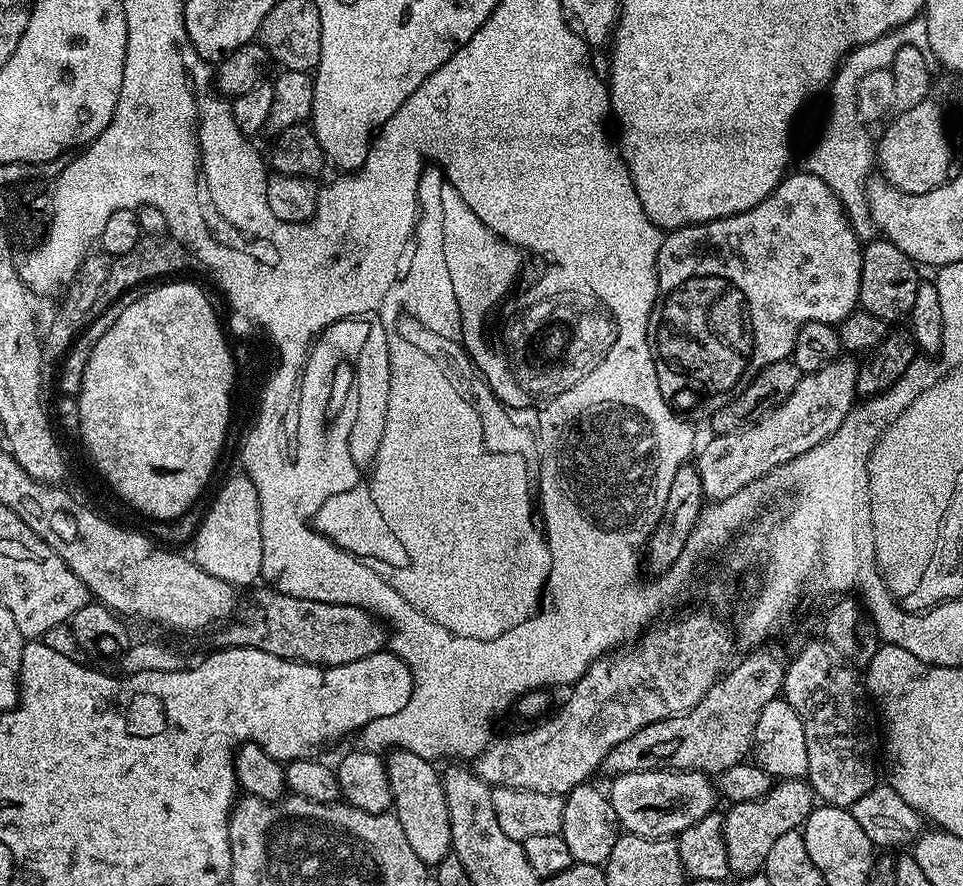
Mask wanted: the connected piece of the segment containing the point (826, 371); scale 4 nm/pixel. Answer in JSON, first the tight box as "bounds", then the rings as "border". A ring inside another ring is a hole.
{"bounds":[696,358,858,502],"border":[[[837,358],[826,367],[816,372],[801,375],[798,386],[791,392],[790,397],[779,406],[765,413],[760,419],[753,421],[745,429],[732,431],[726,435],[713,435],[711,441],[703,448],[696,465],[705,497],[712,502],[732,497],[746,485],[761,481],[764,475],[771,475],[784,464],[788,464],[796,457],[800,457],[806,450],[820,445],[826,437],[836,432],[838,426],[846,418],[846,414],[855,407],[858,393],[856,391],[858,364],[855,359],[844,360]]]}

